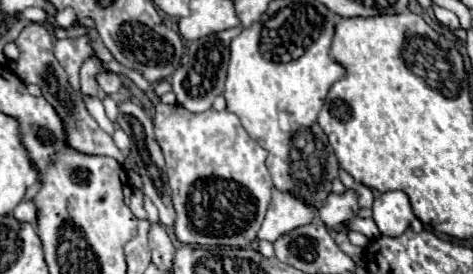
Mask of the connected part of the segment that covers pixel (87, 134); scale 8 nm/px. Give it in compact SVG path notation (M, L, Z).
M29 23L21 35L17 37L17 47L21 51L19 59L17 59L17 75L23 83L37 83L43 91L43 97L53 105L53 109L57 111L57 115L63 121L63 131L65 131L65 143L85 155L105 155L116 159L120 165L126 158L126 155L117 149L117 145L113 143L113 139L97 125L97 121L89 115L83 95L79 91L75 91L69 85L69 77L65 73L65 69L59 65L59 61L53 55L53 37L49 33L49 29L45 29L45 25L41 23Z

